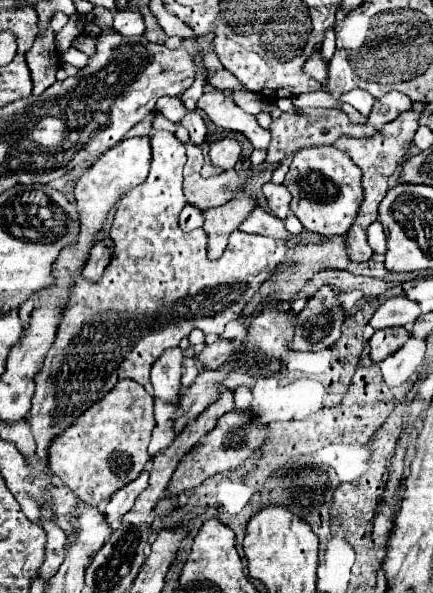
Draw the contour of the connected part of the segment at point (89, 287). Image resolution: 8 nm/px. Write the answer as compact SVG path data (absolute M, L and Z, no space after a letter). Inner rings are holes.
M156 131L152 135L152 165L148 179L128 191L116 209L110 237L116 245L112 263L104 271L100 283L88 283L78 279L70 287L70 299L60 313L60 325L52 347L48 349L42 369L36 375L36 391L32 395L30 427L36 439L36 457L42 471L48 467L48 447L56 435L64 433L88 407L92 407L100 397L114 389L120 379L134 379L140 385L150 383L152 363L172 347L178 347L180 339L186 337L194 327L202 329L206 335L222 335L228 321L240 317L244 305L258 291L260 283L266 281L276 269L292 263L290 247L286 241L278 241L264 235L244 233L240 229L232 231L224 255L216 261L206 255L206 231L184 233L178 225L178 215L182 211L182 169L186 163L186 149L176 139L174 133Z

